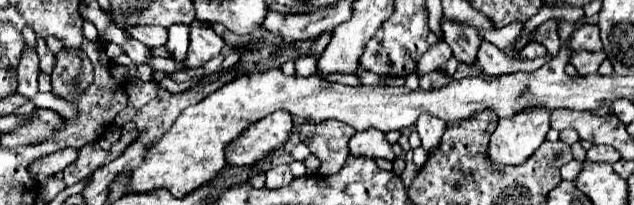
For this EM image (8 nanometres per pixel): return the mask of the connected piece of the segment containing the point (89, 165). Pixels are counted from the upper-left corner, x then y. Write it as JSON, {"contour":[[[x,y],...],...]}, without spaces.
{"contour":[[[122,130],[122,138],[120,138],[110,150],[102,150],[102,148],[98,146],[98,142],[90,144],[90,146],[82,146],[80,158],[78,158],[76,162],[72,162],[70,166],[66,166],[66,170],[64,170],[64,182],[68,182],[68,184],[80,182],[80,180],[84,180],[86,176],[90,176],[96,168],[100,168],[100,166],[104,166],[106,162],[114,160],[118,154],[122,154],[122,148],[126,148],[126,146],[132,142],[134,134],[136,134],[136,132],[126,132],[126,130]]]}

